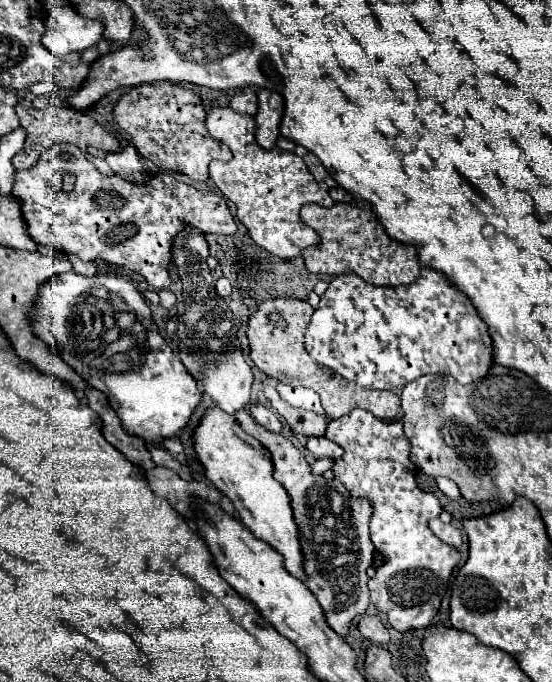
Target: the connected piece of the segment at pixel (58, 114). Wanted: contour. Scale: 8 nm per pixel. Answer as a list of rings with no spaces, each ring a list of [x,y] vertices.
[[[23,100],[15,106],[15,112],[21,120],[21,126],[25,128],[27,132],[27,138],[25,138],[25,144],[23,148],[17,152],[12,158],[12,164],[16,170],[23,170],[31,168],[37,164],[41,152],[45,152],[47,148],[51,148],[53,144],[57,142],[69,142],[69,144],[75,144],[83,154],[85,158],[95,164],[95,168],[105,174],[105,176],[113,176],[109,164],[105,162],[105,154],[107,152],[101,152],[97,146],[107,146],[103,140],[117,140],[115,134],[107,132],[103,126],[99,126],[93,118],[73,110],[73,108],[65,108],[65,106],[49,106],[49,108],[43,108],[43,110],[37,110],[29,100]]]

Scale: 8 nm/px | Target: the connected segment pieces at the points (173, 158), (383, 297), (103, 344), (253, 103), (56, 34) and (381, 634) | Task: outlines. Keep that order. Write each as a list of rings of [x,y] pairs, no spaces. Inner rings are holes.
[[[171,82],[135,86],[125,96],[121,96],[113,114],[119,128],[131,136],[137,152],[167,172],[181,172],[193,180],[203,182],[209,178],[211,160],[229,162],[233,158],[225,144],[209,136],[205,128],[203,102],[199,94],[187,86]]]
[[[423,268],[419,280],[403,288],[375,288],[373,284],[363,284],[359,276],[337,276],[311,316],[305,332],[305,348],[317,364],[329,366],[349,382],[373,390],[403,388],[423,374],[449,374],[461,384],[471,384],[483,378],[493,362],[487,324],[479,318],[469,298],[433,268]]]
[[[73,270],[61,276],[53,276],[41,286],[35,306],[31,308],[31,318],[45,318],[49,322],[59,356],[81,378],[85,378],[87,384],[107,394],[109,404],[115,408],[123,422],[123,428],[129,434],[151,442],[175,438],[187,424],[195,406],[201,402],[201,392],[195,378],[183,368],[183,362],[165,344],[159,332],[151,328],[157,326],[151,318],[151,310],[129,280],[101,274],[81,276]]]
[[[239,88],[233,98],[231,98],[231,104],[229,108],[233,108],[235,112],[243,112],[243,114],[251,114],[255,116],[257,112],[257,92],[255,88]]]
[[[71,6],[53,8],[45,26],[47,32],[43,36],[43,44],[55,56],[83,52],[95,46],[105,30],[99,20],[83,18]]]
[[[363,616],[361,622],[359,622],[359,632],[365,638],[373,640],[375,644],[385,646],[389,642],[389,632],[387,632],[387,628],[383,626],[383,622],[377,616]]]

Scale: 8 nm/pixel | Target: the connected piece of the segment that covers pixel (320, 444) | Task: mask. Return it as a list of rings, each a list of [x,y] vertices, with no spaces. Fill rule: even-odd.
[[[309,438],[307,450],[309,450],[315,458],[323,458],[323,456],[339,458],[339,456],[343,456],[343,448],[339,448],[335,442],[331,442],[331,440],[327,440],[327,438]]]

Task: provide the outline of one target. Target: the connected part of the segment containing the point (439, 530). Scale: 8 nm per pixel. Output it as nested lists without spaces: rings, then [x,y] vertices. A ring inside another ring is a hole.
[[[439,518],[431,520],[431,522],[429,522],[429,528],[431,528],[433,534],[435,534],[437,538],[441,538],[445,544],[451,544],[451,546],[459,548],[461,542],[463,542],[459,528],[455,528],[453,524],[443,524]]]

